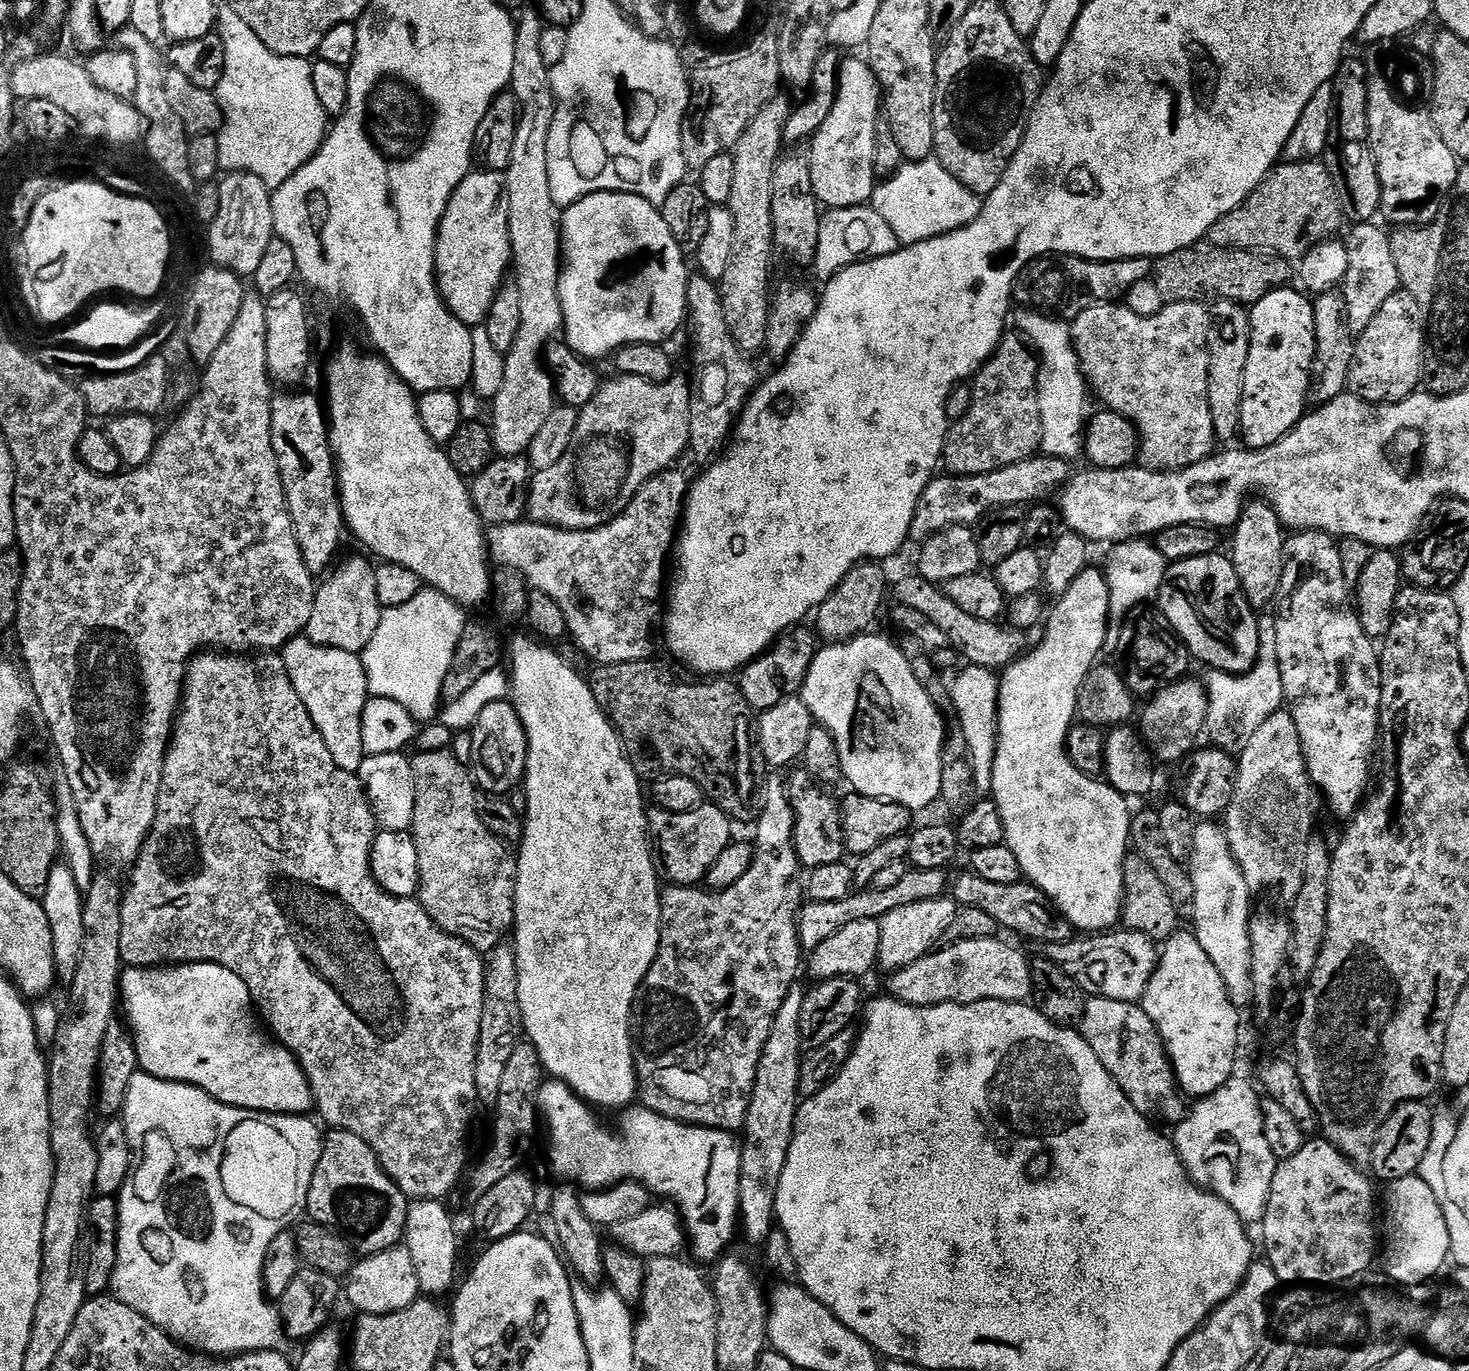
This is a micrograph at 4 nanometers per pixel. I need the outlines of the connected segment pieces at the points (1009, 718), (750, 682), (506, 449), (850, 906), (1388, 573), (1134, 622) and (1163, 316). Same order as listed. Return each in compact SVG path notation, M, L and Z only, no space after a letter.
M1088 566L1070 586L1066 598L1057 599L1055 604L1056 609L1053 612L1051 609L1047 613L1046 628L1048 624L1048 633L1041 638L1040 645L1037 648L1035 645L1015 663L1009 664L1007 668L1003 669L1002 675L999 677L999 740L996 757L994 758L993 786L990 796L991 799L996 801L998 810L1002 814L1004 843L1008 845L1010 850L1014 850L1014 858L1018 858L1018 866L1023 879L1034 887L1042 889L1048 895L1052 907L1057 908L1061 916L1070 921L1073 929L1084 934L1103 934L1115 929L1121 923L1121 908L1124 905L1125 896L1123 866L1125 857L1130 852L1129 832L1133 813L1128 812L1129 801L1120 793L1115 792L1111 784L1103 779L1088 776L1074 766L1074 762L1068 757L1068 731L1074 727L1074 721L1078 716L1076 703L1082 682L1086 678L1086 674L1090 674L1090 670L1096 667L1104 650L1106 634L1108 633L1108 615L1110 614L1110 586L1108 585L1107 575L1101 569L1099 572L1094 566Z
M797 626L788 629L763 656L750 661L739 673L740 693L746 698L749 709L759 714L778 706L778 702L788 700L803 689L806 674L814 662L818 651L818 636L811 627Z
M525 7L515 21L516 37L514 38L514 70L510 92L516 95L520 103L520 116L516 120L514 142L508 149L506 171L506 198L508 199L508 217L510 218L510 246L512 247L511 275L516 275L516 300L514 307L522 314L522 322L518 322L518 338L514 346L504 357L505 378L502 388L491 401L492 420L490 431L495 455L500 458L520 458L528 451L528 447L538 438L538 430L546 426L553 412L558 408L556 386L552 376L542 363L544 348L549 342L557 339L564 326L564 315L560 305L558 286L560 285L560 269L562 253L560 250L560 222L558 209L550 194L550 170L546 166L546 146L550 142L550 126L556 113L556 96L552 92L552 74L542 59L542 30L546 27L541 13L535 7Z
M944 868L909 871L901 880L896 880L893 884L886 885L885 888L880 888L881 886L869 886L863 890L853 891L851 896L842 898L842 902L805 903L798 913L801 949L811 950L822 946L822 942L827 942L829 938L834 938L834 934L838 934L838 930L843 930L846 926L850 926L850 922L862 922L863 920L880 921L883 916L890 914L890 910L898 910L898 906L910 906L913 902L922 902L923 900L938 900L949 891L950 876L948 880L947 871Z
M1347 538L1341 539L1338 547L1348 594L1352 598L1356 616L1362 622L1362 630L1373 642L1383 641L1394 622L1394 606L1402 587L1399 555L1390 548L1379 548Z
M1141 606L1129 616L1122 630L1118 660L1124 663L1122 675L1128 689L1137 698L1152 698L1176 681L1185 679L1190 672L1188 648L1172 631L1163 615L1152 606Z
M1191 300L1190 302L1165 303L1158 314L1153 316L1139 316L1134 310L1128 308L1127 303L1113 302L1110 304L1095 304L1078 314L1071 321L1072 345L1080 359L1080 369L1084 371L1084 379L1091 391L1101 400L1103 407L1110 412L1117 412L1127 418L1140 434L1140 454L1138 457L1139 467L1151 472L1177 472L1183 468L1194 466L1202 462L1207 456L1217 451L1218 441L1214 434L1214 418L1210 418L1210 398L1208 397L1208 335L1212 329L1212 313L1207 303Z

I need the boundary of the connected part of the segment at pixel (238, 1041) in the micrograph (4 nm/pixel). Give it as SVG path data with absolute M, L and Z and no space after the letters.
M206 963L125 967L122 972L122 1008L128 1011L126 1020L136 1042L141 1069L152 1076L192 1084L232 1108L281 1114L308 1114L313 1111L312 1087L296 1055L260 1033L262 1024L250 990L234 970Z

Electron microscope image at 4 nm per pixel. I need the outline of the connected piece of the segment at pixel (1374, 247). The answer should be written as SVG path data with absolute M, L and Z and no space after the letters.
M1376 222L1352 224L1352 233L1346 236L1350 266L1346 266L1342 295L1348 311L1348 326L1353 334L1366 330L1374 314L1378 314L1387 300L1402 288L1398 265L1390 250L1390 235L1387 231L1383 232L1378 225Z

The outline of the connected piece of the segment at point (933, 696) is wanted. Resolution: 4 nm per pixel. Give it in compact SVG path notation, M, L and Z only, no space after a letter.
M916 656L911 662L911 670L914 671L914 678L921 682L922 688L926 690L930 696L930 700L934 702L938 710L948 718L945 721L945 737L942 752L942 790L940 791L941 803L950 808L955 814L964 814L970 810L975 804L978 793L975 786L974 759L970 747L966 741L966 737L962 730L961 720L956 714L956 708L953 704L952 692L949 683L945 682L945 676L941 669L930 656Z

